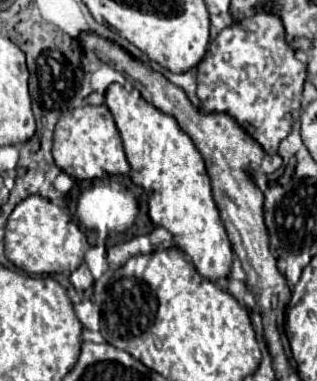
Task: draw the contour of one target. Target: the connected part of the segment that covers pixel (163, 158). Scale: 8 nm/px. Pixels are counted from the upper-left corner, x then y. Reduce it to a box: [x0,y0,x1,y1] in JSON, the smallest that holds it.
[105,83,233,283]

